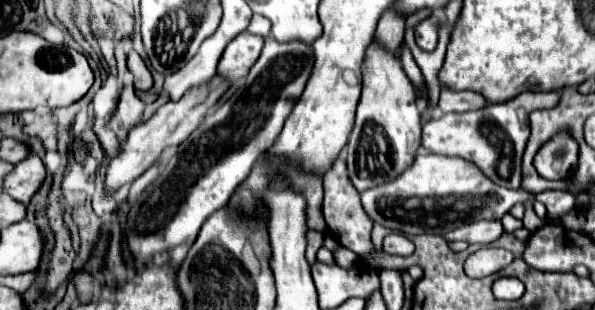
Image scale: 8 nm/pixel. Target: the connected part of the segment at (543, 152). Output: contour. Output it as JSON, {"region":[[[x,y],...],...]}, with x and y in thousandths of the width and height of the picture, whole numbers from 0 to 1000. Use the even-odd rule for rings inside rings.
{"region":[[[953,429],[933,435],[899,500],[896,532],[906,565],[928,581],[951,577],[970,532],[970,461]]]}

